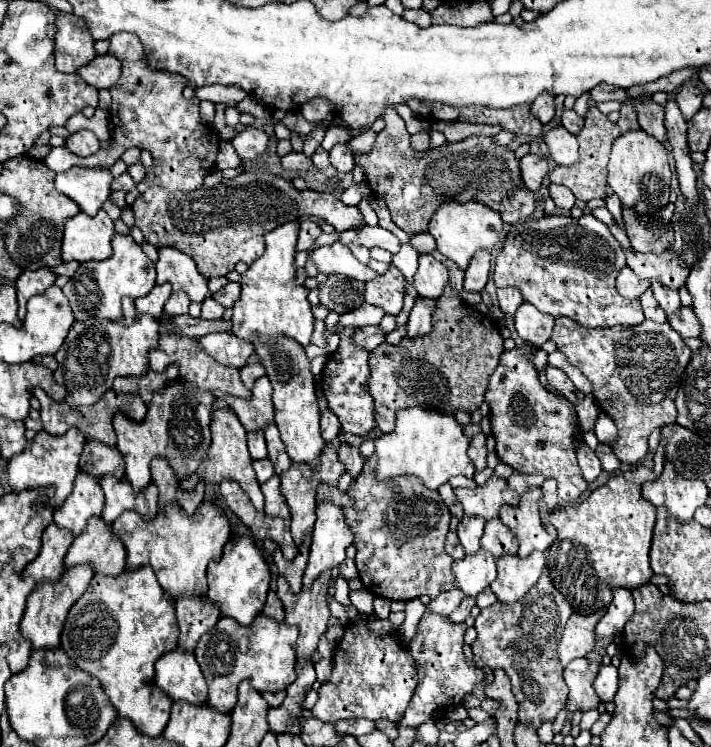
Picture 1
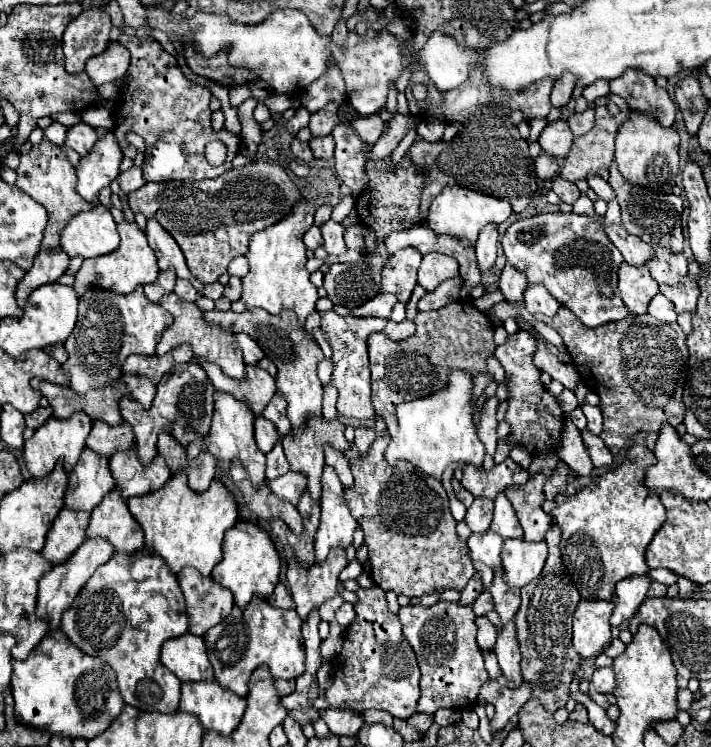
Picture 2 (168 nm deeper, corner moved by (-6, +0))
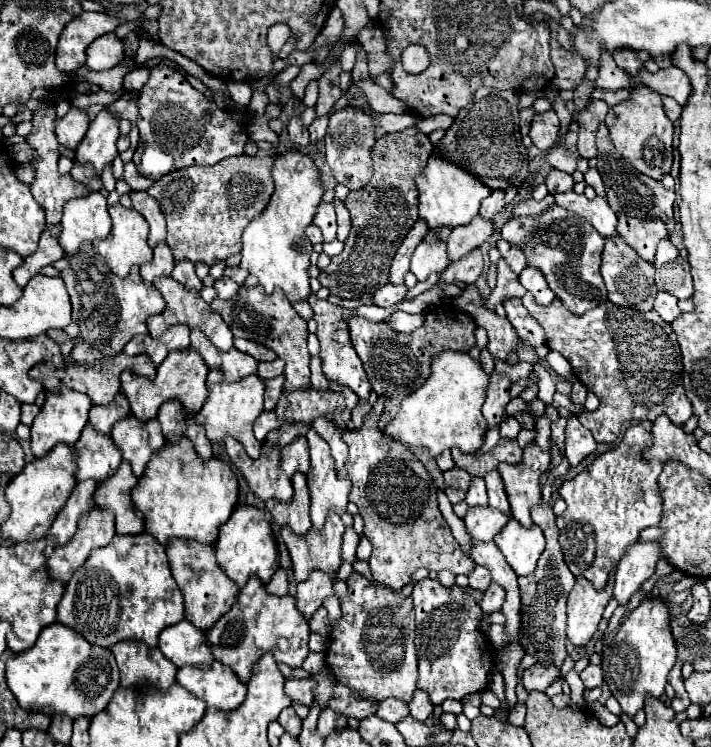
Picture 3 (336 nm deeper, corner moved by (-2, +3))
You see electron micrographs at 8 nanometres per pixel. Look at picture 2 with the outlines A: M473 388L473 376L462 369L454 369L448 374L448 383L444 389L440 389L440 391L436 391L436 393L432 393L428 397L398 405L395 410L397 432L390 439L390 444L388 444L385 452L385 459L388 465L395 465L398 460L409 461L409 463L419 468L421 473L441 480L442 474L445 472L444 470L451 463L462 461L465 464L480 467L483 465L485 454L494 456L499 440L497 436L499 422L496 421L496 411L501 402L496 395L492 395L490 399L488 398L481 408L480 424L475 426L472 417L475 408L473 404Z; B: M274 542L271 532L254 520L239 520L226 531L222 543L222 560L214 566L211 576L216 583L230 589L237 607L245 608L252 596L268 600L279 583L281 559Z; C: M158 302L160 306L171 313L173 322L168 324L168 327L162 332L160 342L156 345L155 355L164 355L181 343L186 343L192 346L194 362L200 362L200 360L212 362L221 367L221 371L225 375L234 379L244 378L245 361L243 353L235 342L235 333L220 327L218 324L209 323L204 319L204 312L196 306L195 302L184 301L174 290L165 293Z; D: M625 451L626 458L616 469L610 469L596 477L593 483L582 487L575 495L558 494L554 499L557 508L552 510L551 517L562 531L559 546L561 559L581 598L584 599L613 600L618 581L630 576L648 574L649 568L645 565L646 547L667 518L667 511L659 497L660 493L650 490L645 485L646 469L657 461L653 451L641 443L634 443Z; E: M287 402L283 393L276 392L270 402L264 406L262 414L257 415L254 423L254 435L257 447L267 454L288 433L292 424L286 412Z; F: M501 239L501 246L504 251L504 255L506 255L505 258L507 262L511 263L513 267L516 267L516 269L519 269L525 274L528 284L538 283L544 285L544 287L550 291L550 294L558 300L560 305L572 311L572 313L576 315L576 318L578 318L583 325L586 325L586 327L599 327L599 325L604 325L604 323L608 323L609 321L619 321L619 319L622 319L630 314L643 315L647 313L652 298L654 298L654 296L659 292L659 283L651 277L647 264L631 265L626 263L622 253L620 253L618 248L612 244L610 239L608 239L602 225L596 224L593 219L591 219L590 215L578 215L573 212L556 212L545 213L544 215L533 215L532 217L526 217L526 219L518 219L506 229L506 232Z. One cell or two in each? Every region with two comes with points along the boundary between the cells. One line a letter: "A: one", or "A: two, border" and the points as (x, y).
A: two, border (477, 426), (476, 434), (483, 444), (486, 453)
B: one
C: one
D: one
E: two, border (260, 414), (271, 422), (280, 438)
F: two, border (625, 260), (616, 270), (617, 289), (623, 304), (631, 313)

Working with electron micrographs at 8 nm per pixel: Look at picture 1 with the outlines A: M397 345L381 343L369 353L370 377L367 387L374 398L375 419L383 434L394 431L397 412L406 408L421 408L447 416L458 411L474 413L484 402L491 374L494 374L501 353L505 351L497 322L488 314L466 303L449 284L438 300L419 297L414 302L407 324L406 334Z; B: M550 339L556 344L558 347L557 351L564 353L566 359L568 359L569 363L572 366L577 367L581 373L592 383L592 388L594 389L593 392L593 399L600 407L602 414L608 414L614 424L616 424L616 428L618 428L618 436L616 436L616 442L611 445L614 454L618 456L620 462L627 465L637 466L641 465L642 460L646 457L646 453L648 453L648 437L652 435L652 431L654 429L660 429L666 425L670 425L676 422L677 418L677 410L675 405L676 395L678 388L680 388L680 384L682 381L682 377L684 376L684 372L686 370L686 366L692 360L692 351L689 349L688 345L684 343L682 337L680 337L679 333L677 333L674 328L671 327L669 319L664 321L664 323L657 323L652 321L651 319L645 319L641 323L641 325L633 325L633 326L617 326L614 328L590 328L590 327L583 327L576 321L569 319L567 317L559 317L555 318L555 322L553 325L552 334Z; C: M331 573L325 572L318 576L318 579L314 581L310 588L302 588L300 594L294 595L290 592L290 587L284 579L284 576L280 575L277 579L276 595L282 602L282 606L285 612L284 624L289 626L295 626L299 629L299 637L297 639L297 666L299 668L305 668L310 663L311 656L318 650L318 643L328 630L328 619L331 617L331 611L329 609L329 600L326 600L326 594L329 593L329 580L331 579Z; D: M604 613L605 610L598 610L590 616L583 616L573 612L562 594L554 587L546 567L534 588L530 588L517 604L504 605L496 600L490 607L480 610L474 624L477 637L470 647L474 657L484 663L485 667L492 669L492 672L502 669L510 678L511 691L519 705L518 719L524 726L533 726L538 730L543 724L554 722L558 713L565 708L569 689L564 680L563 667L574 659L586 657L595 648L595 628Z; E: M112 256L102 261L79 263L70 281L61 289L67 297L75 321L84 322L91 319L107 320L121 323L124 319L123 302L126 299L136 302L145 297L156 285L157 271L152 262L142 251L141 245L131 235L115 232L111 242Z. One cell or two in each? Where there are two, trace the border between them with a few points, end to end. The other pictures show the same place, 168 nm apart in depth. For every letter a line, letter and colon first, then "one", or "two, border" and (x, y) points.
A: two, border (435, 300), (431, 310), (431, 329), (423, 336), (418, 336), (415, 339), (405, 337)
B: one
C: one
D: two, border (573, 612), (567, 618), (556, 643), (557, 659), (563, 666)
E: one

